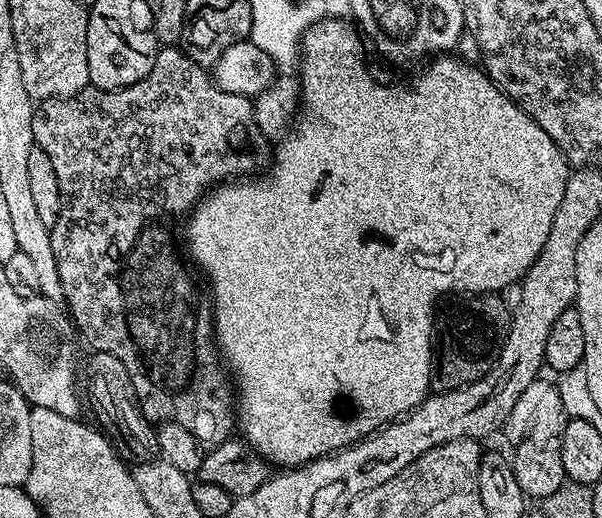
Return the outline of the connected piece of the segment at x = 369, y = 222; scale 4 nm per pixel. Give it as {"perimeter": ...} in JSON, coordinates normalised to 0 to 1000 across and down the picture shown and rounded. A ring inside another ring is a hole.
{"perimeter":[[[547,35],[513,48],[498,79],[502,106],[495,133],[498,162],[495,222],[490,226],[483,245],[477,249],[470,268],[457,280],[455,292],[449,301],[449,322],[424,344],[392,344],[384,351],[357,357],[334,384],[332,392],[319,403],[309,425],[309,434],[312,432],[312,479],[319,485],[321,498],[332,508],[334,521],[346,531],[347,544],[352,546],[352,564],[349,556],[352,639],[370,701],[375,705],[377,716],[389,728],[392,755],[389,795],[395,805],[397,840],[405,855],[420,873],[427,873],[430,880],[439,882],[447,898],[458,900],[458,896],[467,896],[463,902],[472,907],[483,907],[497,898],[513,896],[515,890],[528,888],[533,880],[543,880],[553,873],[563,873],[566,865],[593,857],[596,849],[603,849],[608,842],[616,842],[620,834],[630,834],[633,826],[650,819],[653,811],[661,811],[666,803],[676,803],[686,788],[699,780],[713,763],[711,739],[716,743],[721,734],[721,612],[728,600],[728,581],[746,568],[824,568],[837,560],[831,556],[844,556],[850,546],[855,550],[859,544],[869,542],[872,529],[880,521],[880,514],[887,514],[900,475],[907,475],[907,459],[914,459],[914,436],[920,436],[920,413],[927,413],[927,398],[934,398],[934,375],[940,375],[940,355],[947,338],[947,311],[937,299],[937,292],[917,272],[914,259],[907,259],[907,251],[900,251],[900,243],[894,243],[894,236],[887,236],[887,228],[874,222],[811,149],[802,129],[769,112],[759,112],[751,104],[733,104],[709,125],[713,131],[706,139],[694,141],[679,162],[651,162],[643,170],[638,162],[623,162],[618,156],[616,143],[605,139],[605,116],[598,110],[598,77],[601,79],[600,64],[571,35]]]}

